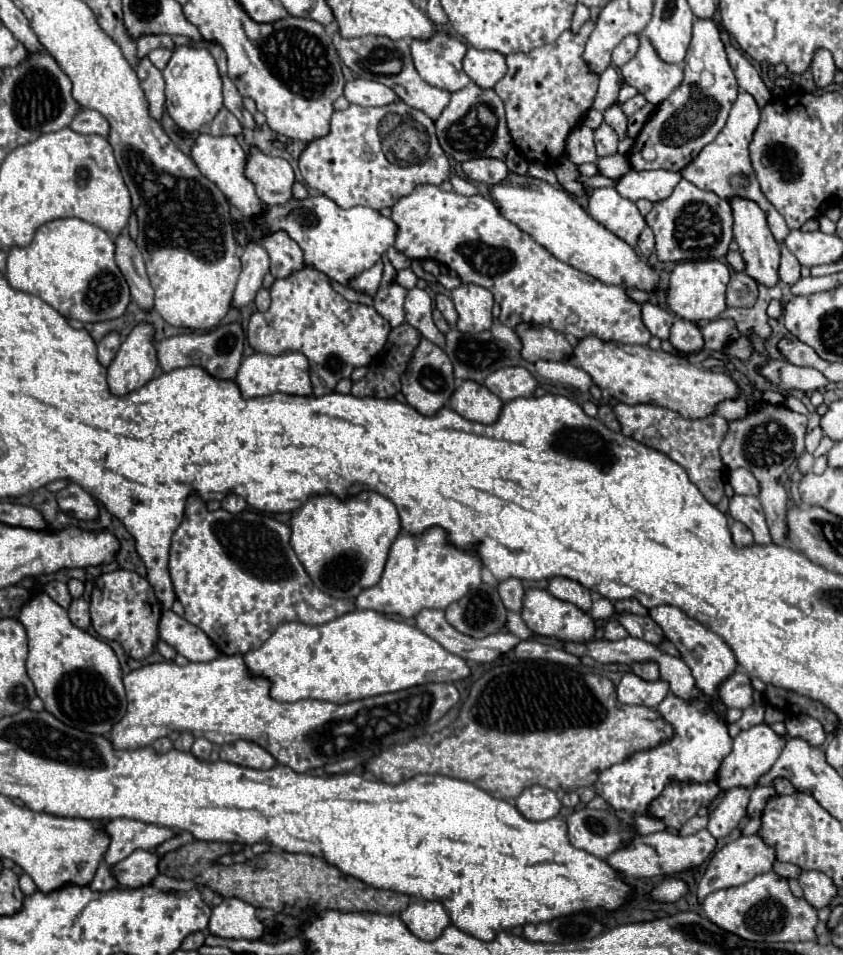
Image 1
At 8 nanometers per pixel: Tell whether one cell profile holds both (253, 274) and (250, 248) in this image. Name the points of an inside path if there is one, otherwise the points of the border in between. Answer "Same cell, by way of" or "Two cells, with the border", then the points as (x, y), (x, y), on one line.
Same cell, by way of (251, 261)

